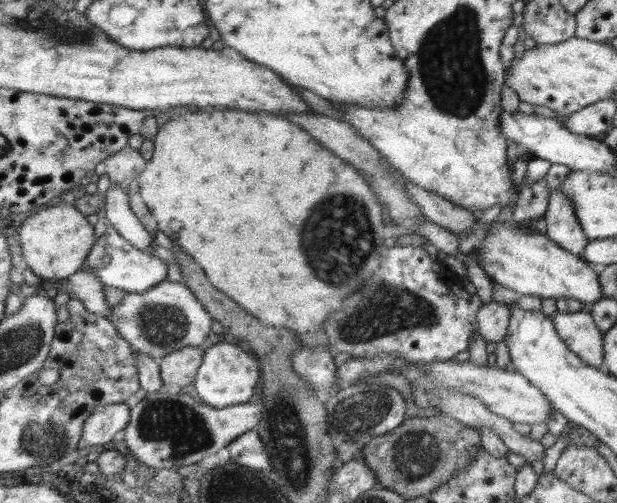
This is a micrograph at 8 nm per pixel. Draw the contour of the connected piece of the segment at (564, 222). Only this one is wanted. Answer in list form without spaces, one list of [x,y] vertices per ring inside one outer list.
[[[550,164],[544,179],[548,184],[548,203],[544,215],[544,236],[573,257],[581,259],[588,239],[575,219],[570,200],[560,192],[560,182],[571,171],[563,164]]]

